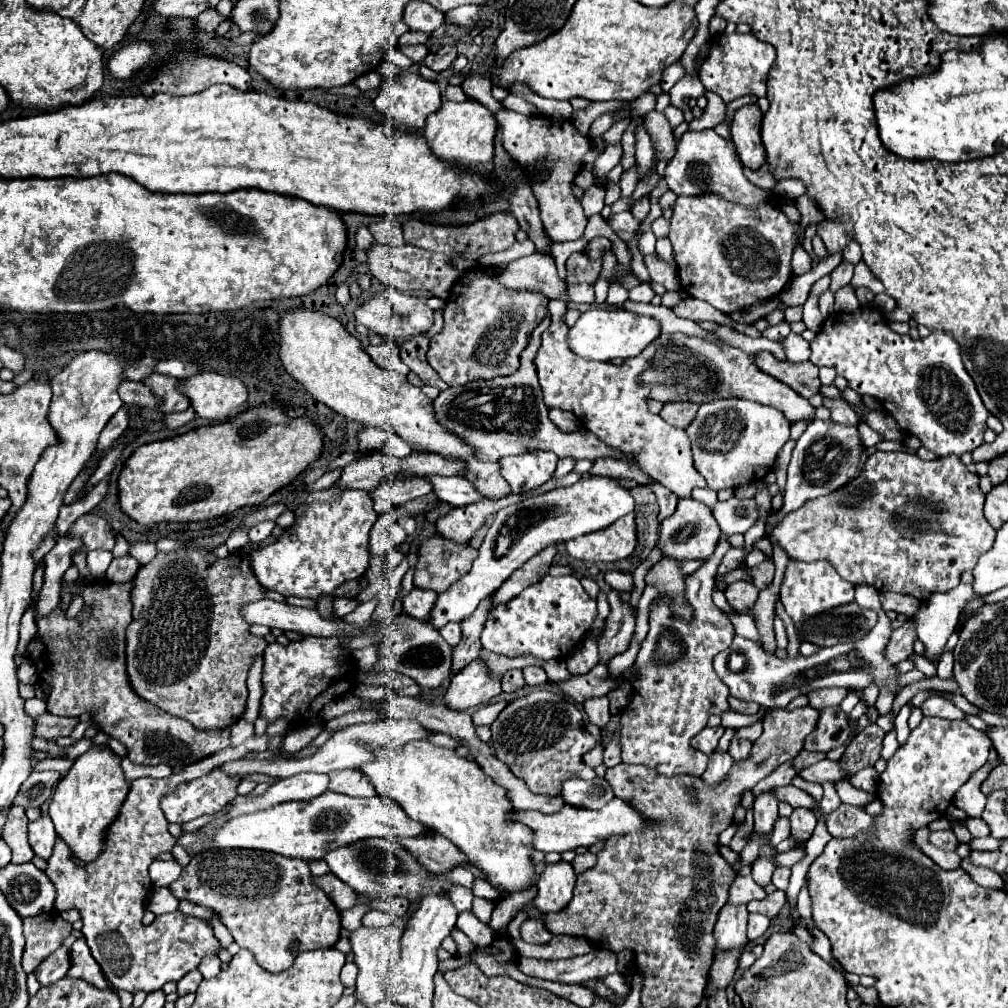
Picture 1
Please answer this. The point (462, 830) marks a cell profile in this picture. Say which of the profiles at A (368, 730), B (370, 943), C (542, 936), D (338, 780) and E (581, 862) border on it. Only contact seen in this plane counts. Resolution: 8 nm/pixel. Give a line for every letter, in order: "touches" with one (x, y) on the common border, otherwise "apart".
A: touches (386, 747)
B: apart
C: apart
D: touches (368, 780)
E: apart

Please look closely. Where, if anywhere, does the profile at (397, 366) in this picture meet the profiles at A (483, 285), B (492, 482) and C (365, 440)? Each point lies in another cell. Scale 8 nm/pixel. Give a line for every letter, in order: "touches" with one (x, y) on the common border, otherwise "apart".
A: apart
B: touches (381, 365)
C: apart

